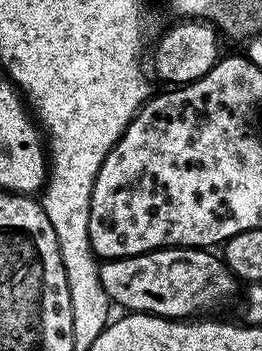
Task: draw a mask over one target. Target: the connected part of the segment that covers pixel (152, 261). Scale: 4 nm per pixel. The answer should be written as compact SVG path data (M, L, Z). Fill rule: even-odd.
M159 248L153 252L147 252L146 254L138 254L137 256L127 256L126 258L118 258L117 260L105 260L99 265L100 276L98 276L98 283L103 286L108 295L109 301L113 305L121 304L124 310L129 313L144 312L148 316L165 316L167 320L187 320L189 318L200 318L205 314L216 314L219 308L224 308L232 299L236 296L236 287L238 287L238 281L236 276L230 269L228 264L223 258L221 258L215 251L207 248Z

